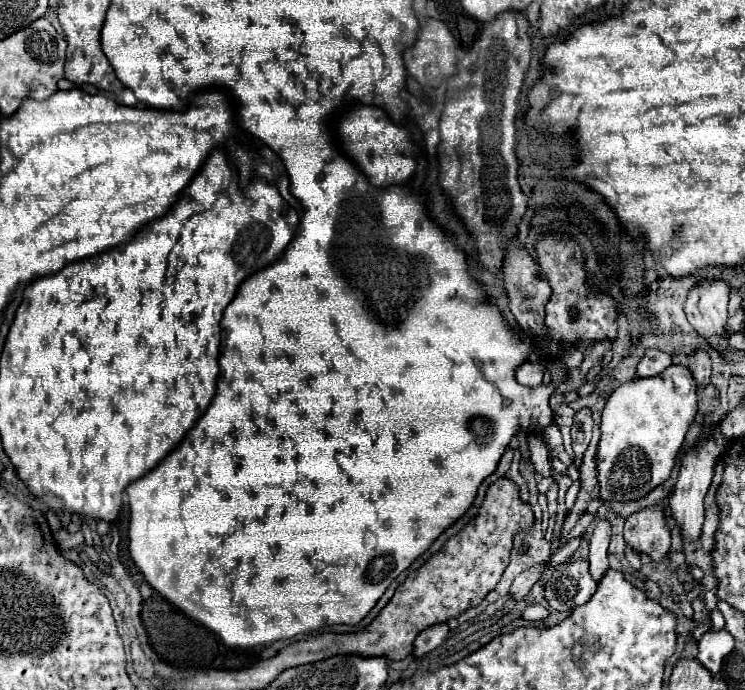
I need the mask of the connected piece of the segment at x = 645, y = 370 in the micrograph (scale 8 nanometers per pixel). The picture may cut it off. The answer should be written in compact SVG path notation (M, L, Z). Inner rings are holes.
M647 353L637 367L637 375L639 377L655 377L661 371L665 371L669 365L671 365L671 355L667 355L667 353L655 353L655 355Z

